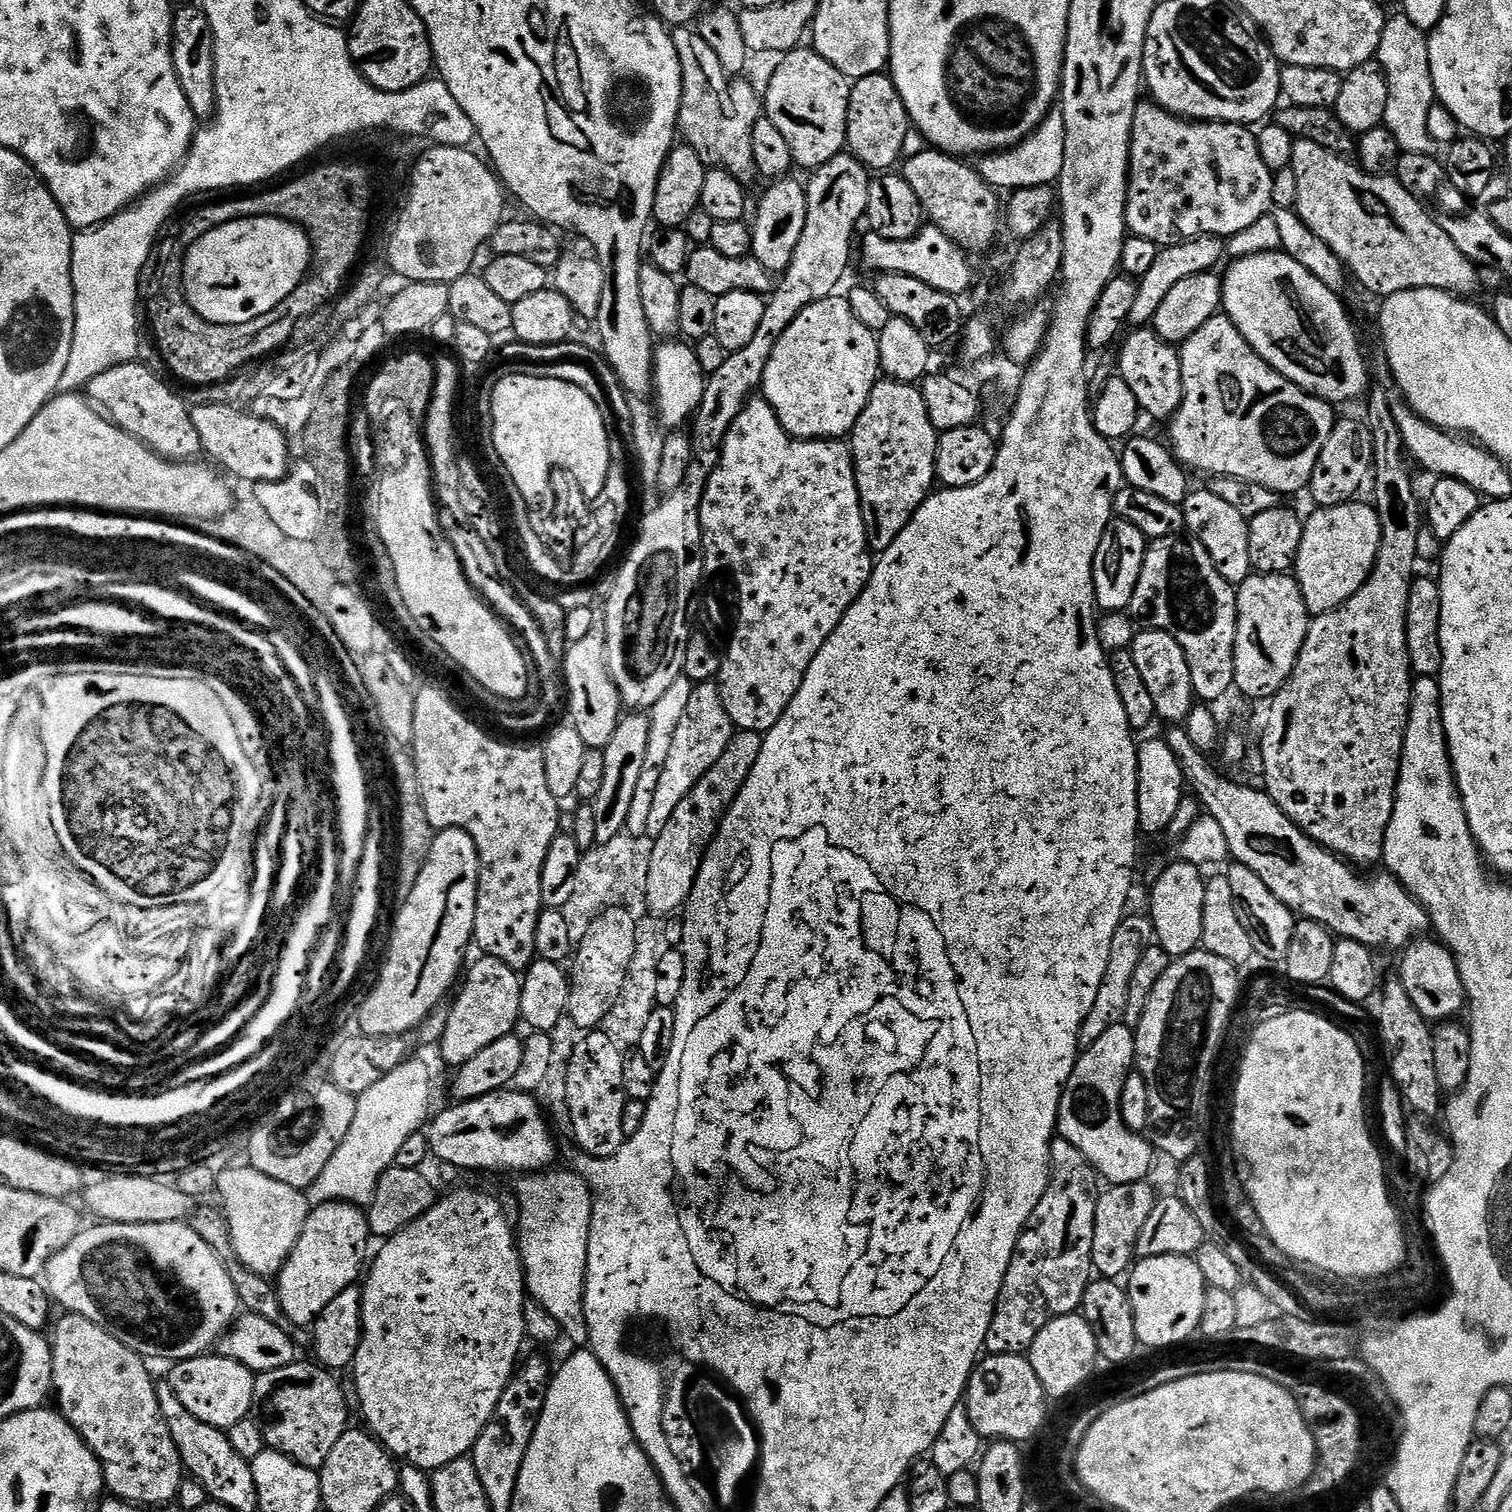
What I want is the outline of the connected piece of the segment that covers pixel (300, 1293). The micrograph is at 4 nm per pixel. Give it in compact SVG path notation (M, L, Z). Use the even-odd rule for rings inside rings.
M339 1202L315 1205L309 1211L306 1226L278 1277L278 1295L283 1315L296 1324L311 1325L322 1314L322 1310L326 1310L326 1306L330 1306L330 1302L342 1294L342 1290L353 1287L361 1279L366 1268L364 1255L368 1252L368 1240L368 1218L363 1207Z

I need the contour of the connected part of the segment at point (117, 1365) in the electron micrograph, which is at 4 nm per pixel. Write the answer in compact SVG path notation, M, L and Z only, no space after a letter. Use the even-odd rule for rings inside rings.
M68 1312L51 1329L52 1345L52 1387L55 1407L74 1426L74 1430L90 1446L100 1459L104 1469L104 1487L113 1497L128 1504L143 1506L145 1509L171 1505L179 1497L180 1484L186 1479L186 1469L180 1460L178 1446L170 1438L170 1430L162 1418L162 1410L156 1393L157 1381L148 1373L145 1357L128 1348L118 1338L82 1318L76 1312Z

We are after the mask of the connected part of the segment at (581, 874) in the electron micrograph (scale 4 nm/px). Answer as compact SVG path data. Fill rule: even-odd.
M623 832L581 857L578 873L574 878L576 890L562 909L569 922L568 931L573 946L580 944L594 918L605 908L633 906L632 904L643 901L653 844L653 838Z

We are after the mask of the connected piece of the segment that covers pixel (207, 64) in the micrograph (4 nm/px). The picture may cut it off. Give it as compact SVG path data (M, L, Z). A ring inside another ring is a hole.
M188 4L185 8L177 7L172 14L172 57L174 70L178 74L178 86L182 86L182 94L186 94L186 102L190 102L190 110L197 121L211 121L216 115L216 51L214 50L214 30L210 30L210 18L203 7Z

